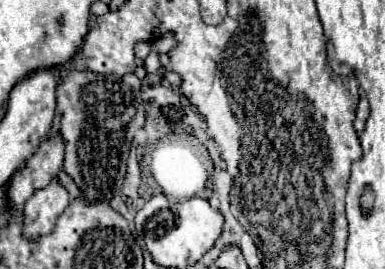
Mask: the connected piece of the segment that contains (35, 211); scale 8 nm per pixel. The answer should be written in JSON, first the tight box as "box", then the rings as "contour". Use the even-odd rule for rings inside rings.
{"box":[25,178,69,238],"contour":[[[57,178],[49,182],[47,188],[35,190],[35,194],[25,204],[25,236],[39,238],[49,234],[69,204],[69,192],[61,186]]]}

